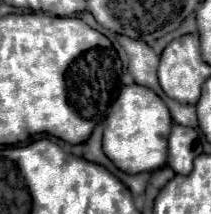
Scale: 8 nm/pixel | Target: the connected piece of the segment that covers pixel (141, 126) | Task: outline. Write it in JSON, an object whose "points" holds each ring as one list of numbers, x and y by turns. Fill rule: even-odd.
{"points":[[138,84,124,86,106,118,104,142,102,142,104,154,122,172,128,172,128,174,154,172,166,166,170,128,172,128,170,112,164,100,156,92]]}

